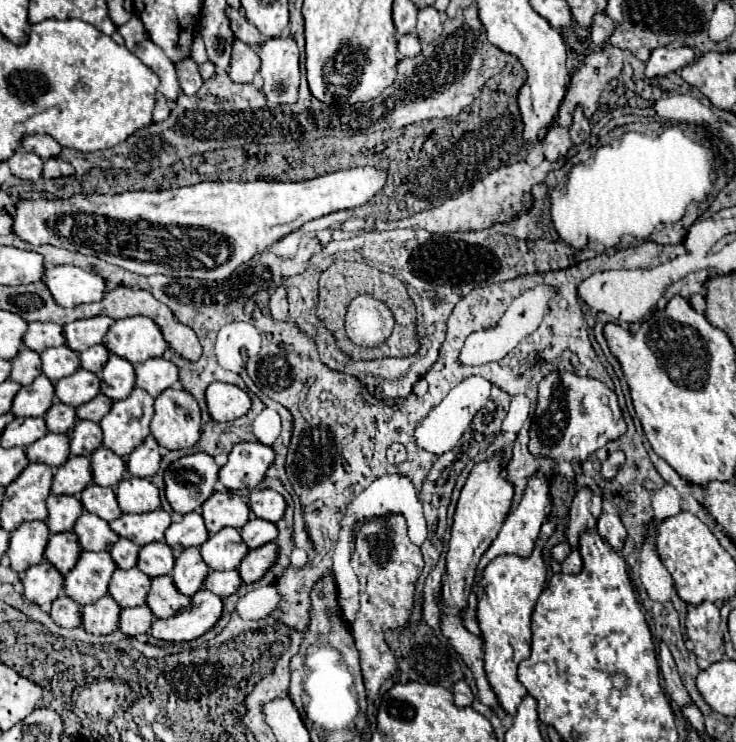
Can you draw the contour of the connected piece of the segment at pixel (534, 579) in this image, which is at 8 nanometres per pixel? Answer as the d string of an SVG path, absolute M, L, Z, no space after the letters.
M551 516L541 527L539 546L535 546L531 558L519 558L513 554L497 556L483 568L483 578L477 586L477 622L483 636L483 652L485 652L485 674L487 680L497 694L501 708L507 714L515 714L523 696L527 694L525 686L517 682L517 666L531 652L531 612L535 602L545 586L547 568L541 556L541 548L559 526L561 518Z

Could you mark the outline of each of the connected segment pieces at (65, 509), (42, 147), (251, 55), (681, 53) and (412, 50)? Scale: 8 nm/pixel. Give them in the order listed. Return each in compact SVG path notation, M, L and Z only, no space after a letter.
M49 494L47 510L49 510L49 518L47 518L49 530L67 532L75 524L75 518L79 518L79 514L83 512L83 506L81 506L79 498L75 498L75 496Z
M45 134L25 138L23 144L21 144L21 148L23 148L25 152L37 154L37 156L43 158L43 160L47 160L47 158L57 158L57 156L61 154L61 150L63 150L63 146L61 146L57 140L53 140L51 136L45 136Z
M235 40L233 46L233 56L231 56L231 68L229 68L229 78L239 84L249 84L253 82L255 74L261 68L259 54L251 50L247 44Z
M655 48L651 58L647 60L645 78L651 80L655 76L667 76L695 62L695 52L691 48Z
M413 34L399 38L399 58L415 58L419 52L421 52L421 42Z

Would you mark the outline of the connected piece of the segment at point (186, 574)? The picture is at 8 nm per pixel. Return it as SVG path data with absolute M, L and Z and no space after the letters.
M185 548L177 558L175 558L175 568L171 572L175 588L185 594L193 596L201 586L203 578L207 576L209 566L203 562L201 554L197 548Z

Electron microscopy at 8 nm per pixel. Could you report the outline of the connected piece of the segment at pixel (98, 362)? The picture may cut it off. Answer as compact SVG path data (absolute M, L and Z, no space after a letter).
M97 344L79 354L79 364L81 364L81 368L85 368L89 372L99 374L99 370L103 368L103 362L107 362L107 358L109 358L109 350L103 344Z

